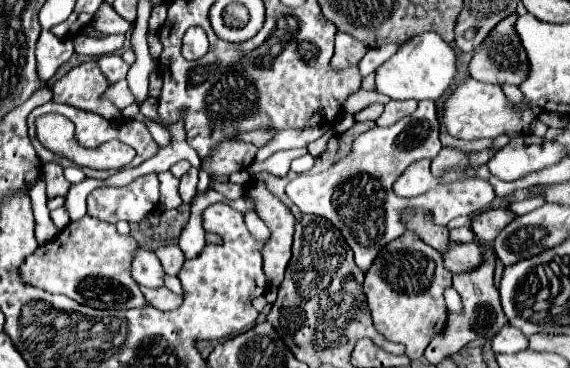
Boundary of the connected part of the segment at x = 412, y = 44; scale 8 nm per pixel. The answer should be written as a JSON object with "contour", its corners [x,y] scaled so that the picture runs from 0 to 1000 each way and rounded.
{"contour":[[[744,90],[716,106],[691,155],[660,188],[660,247],[684,269],[772,269],[800,215],[800,139],[768,90]]]}

